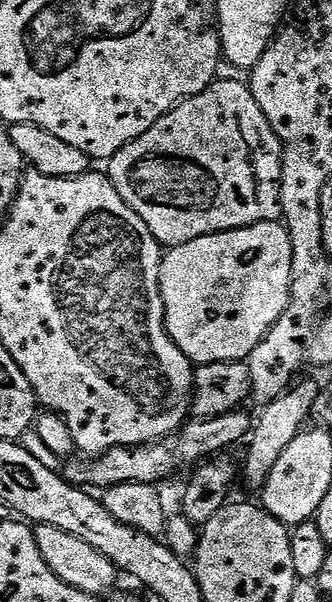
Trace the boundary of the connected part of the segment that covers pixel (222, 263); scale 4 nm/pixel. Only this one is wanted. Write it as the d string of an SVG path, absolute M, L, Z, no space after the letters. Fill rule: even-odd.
M279 222L215 232L170 249L161 268L167 332L192 365L246 361L291 301L293 246Z

